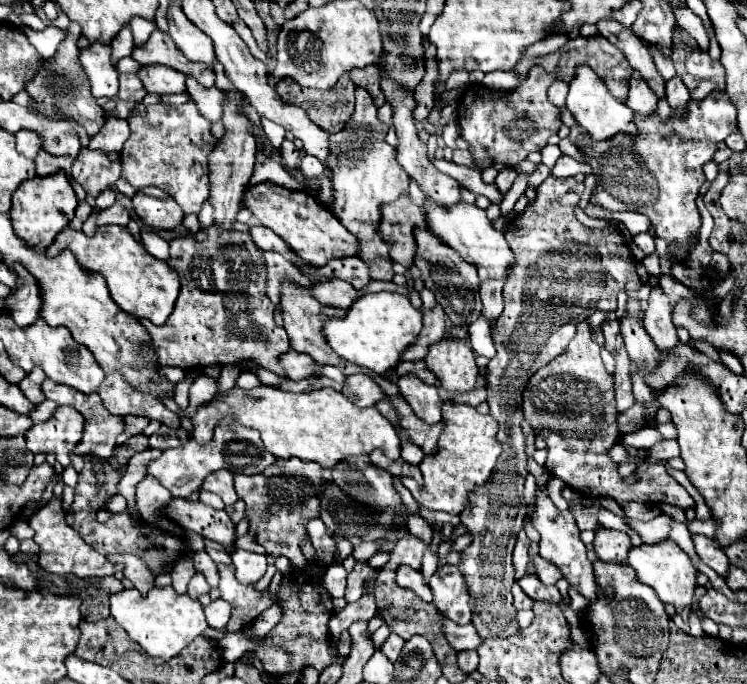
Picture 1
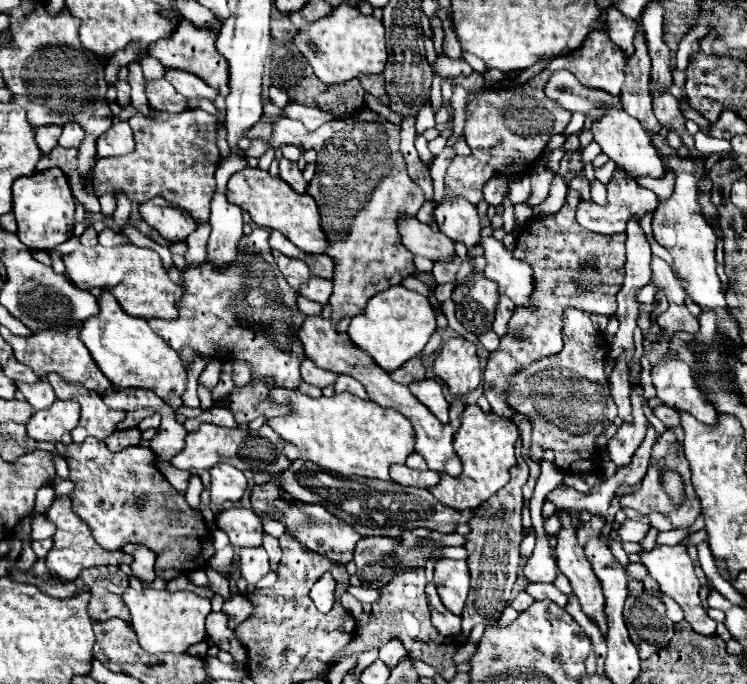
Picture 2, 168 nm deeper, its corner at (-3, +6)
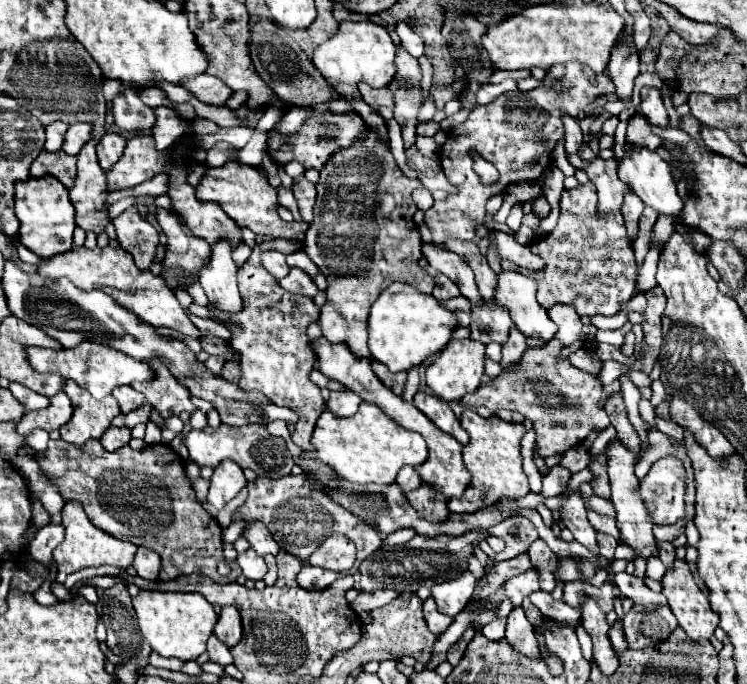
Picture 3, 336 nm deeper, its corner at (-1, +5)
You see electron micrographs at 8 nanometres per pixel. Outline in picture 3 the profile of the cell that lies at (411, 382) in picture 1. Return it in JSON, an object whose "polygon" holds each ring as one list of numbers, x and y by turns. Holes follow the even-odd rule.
{"polygon":[[418,391,414,395,414,405,438,427,442,429,444,433,452,435,454,439,458,439,458,443,466,445,468,443,468,433,460,427,460,421,456,419,454,411,448,407,446,401,442,401,440,397,434,397,430,393,424,393,424,391]]}

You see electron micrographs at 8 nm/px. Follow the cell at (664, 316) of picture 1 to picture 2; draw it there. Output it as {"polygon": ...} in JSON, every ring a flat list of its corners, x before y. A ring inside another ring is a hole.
{"polygon":[[666,356,652,370,656,396,674,410,692,414,696,420,716,426,718,414,714,406,700,394,696,380,692,378,690,366,682,360,668,360]]}

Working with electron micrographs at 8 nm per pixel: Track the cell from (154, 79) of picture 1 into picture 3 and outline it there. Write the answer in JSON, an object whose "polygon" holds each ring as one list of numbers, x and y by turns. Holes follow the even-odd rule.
{"polygon":[[198,75,192,79,186,79,182,83,184,89,188,89,198,101,206,103,206,105,224,105,226,99,232,95,230,87,226,87,226,83,222,83,220,79,212,77,212,75]]}

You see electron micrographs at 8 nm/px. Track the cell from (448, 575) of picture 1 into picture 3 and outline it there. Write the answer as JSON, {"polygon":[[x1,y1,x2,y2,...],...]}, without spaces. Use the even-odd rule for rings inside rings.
{"polygon":[[468,571,456,577,454,581,442,581,432,585,432,597,436,599,438,611,450,617,456,617,466,603,472,597,472,591,476,589,476,577]]}

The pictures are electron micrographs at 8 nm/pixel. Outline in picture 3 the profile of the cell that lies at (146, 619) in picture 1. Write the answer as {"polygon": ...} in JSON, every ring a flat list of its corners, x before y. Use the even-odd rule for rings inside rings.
{"polygon":[[140,591,136,597,132,597,132,605,138,617,142,637,158,655,190,661,206,651,206,641,214,631,218,615,200,593]]}

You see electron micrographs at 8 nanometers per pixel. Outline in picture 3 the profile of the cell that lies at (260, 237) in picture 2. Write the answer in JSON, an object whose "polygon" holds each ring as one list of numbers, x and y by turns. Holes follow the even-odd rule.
{"polygon":[[284,239,256,243,250,259,238,269,242,313,222,313,222,309,214,309,214,305,210,303,206,307,218,321,228,323,228,329,232,333,232,339,228,343,234,351,240,353,240,365,242,365,242,379,238,387,244,391,258,389,276,405,290,407,298,413,304,411,300,431,292,433,292,441,300,449,310,449,310,437,312,437,318,413,322,413,322,407,326,407,320,395,320,389,308,379,316,357,308,345,306,327,318,319,320,309,314,305,310,297,294,295,282,289,278,279,270,275,260,263,260,255,264,251,276,249,280,253,292,253,300,247,302,245,294,241,284,241]]}

